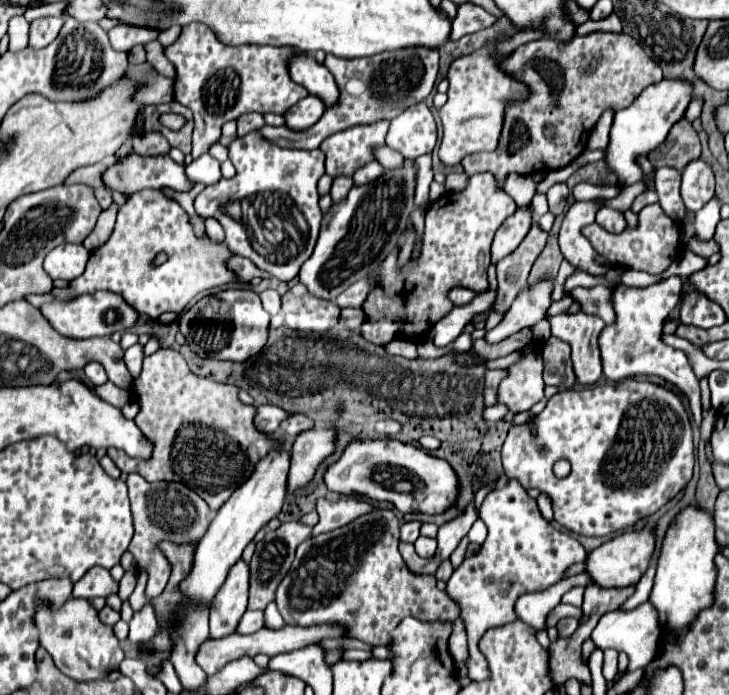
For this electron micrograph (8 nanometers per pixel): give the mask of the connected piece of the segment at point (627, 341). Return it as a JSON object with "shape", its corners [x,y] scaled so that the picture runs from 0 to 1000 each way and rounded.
{"shape":[[[933,397],[908,400],[900,409],[886,414],[870,412],[845,412],[840,423],[842,446],[845,446],[845,466],[831,469],[823,481],[823,506],[826,506],[826,527],[829,544],[834,550],[853,550],[867,541],[903,541],[930,558],[947,578],[947,590],[952,599],[952,610],[960,616],[963,610],[963,581],[960,581],[960,555],[957,544],[936,504],[925,504],[905,489],[908,481],[908,460],[919,452],[919,446],[933,432],[936,417]]]}

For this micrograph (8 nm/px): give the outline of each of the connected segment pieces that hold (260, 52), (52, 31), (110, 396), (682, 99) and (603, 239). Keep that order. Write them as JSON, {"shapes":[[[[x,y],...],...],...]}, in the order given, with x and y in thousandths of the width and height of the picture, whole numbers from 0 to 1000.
{"shapes":[[[[263,32],[250,40],[239,63],[225,69],[225,78],[241,98],[239,141],[266,161],[263,227],[283,222],[288,210],[302,201],[307,176],[324,173],[335,161],[390,164],[398,153],[422,138],[417,124],[401,118],[395,104],[398,86],[414,78],[401,66],[313,66],[302,60],[288,37]]],[[[55,26],[41,32],[41,60],[38,66],[47,72],[55,72],[66,66],[82,46],[88,35],[88,26]]],[[[145,550],[143,555],[134,555],[132,561],[129,561],[140,576],[145,576],[148,581],[154,581],[154,584],[159,584],[159,587],[167,587],[176,576],[178,576],[178,564],[173,564],[173,561],[165,561],[159,553],[154,553],[154,550]]],[[[905,118],[903,124],[889,124],[867,153],[848,158],[842,167],[840,190],[837,190],[837,204],[831,213],[831,242],[840,247],[848,259],[848,268],[864,268],[870,262],[878,262],[883,247],[875,236],[875,224],[889,224],[900,210],[905,210],[916,193],[916,187],[938,167],[941,153],[949,144],[949,127],[944,118]]],[[[889,294],[875,305],[875,325],[864,328],[859,325],[856,334],[842,337],[829,331],[823,322],[801,325],[798,337],[809,345],[815,360],[831,371],[831,377],[842,386],[867,386],[867,388],[883,388],[889,394],[908,394],[919,386],[922,377],[927,377],[936,368],[936,328],[933,319],[922,317],[911,308],[911,302],[903,294]]]]}

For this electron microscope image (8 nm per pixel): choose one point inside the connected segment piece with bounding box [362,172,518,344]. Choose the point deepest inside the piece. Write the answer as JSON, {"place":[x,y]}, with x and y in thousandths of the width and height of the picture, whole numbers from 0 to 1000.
{"place":[630,329]}

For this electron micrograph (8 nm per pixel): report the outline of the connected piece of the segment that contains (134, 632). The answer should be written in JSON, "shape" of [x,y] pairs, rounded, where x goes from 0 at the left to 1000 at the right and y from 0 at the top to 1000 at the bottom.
{"shape":[[[206,869],[189,878],[178,892],[178,912],[176,921],[181,924],[203,924],[203,918],[214,909],[214,883]]]}

